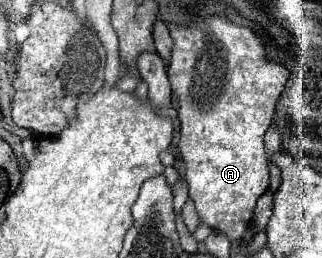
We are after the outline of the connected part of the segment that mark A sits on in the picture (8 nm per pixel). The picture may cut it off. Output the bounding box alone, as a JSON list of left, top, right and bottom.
[169,16,289,242]

